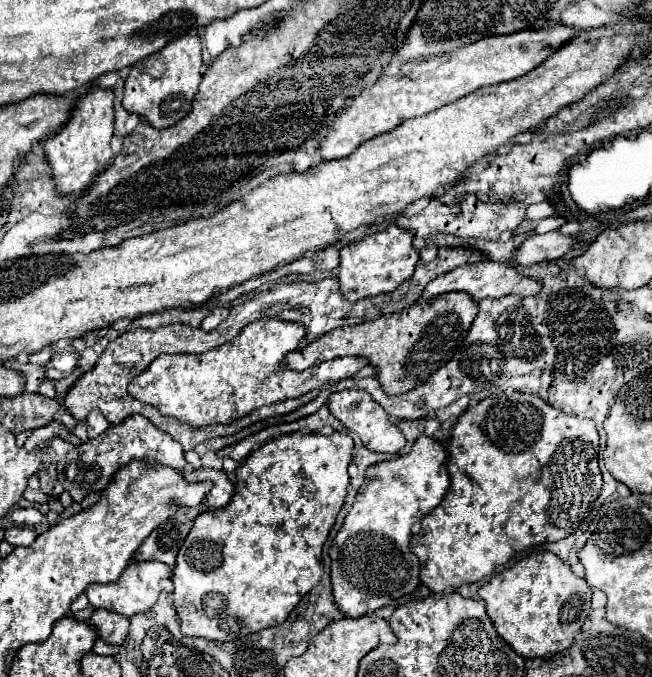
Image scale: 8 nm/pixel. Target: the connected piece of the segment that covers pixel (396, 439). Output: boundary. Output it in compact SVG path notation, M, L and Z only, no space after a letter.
M342 390L342 392L332 392L330 400L328 400L328 408L330 412L352 432L356 432L360 436L360 440L364 442L364 446L372 452L388 452L388 454L396 454L404 448L406 438L402 436L402 432L396 428L396 424L390 420L390 416L384 412L384 408L380 408L380 404L376 404L366 392L360 390Z

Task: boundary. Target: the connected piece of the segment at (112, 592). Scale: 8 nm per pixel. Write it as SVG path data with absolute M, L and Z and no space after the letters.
M132 562L124 568L122 576L112 584L92 584L86 588L86 596L94 608L104 608L110 612L118 612L126 618L132 618L134 614L148 612L158 596L160 596L160 580L170 576L170 568L162 562Z

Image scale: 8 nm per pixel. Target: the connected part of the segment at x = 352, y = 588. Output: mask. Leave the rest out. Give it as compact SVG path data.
M422 434L414 442L410 454L366 468L366 480L330 548L332 594L346 616L358 618L372 614L412 594L420 584L420 562L408 548L410 530L422 516L440 504L448 490L450 476L448 468L444 468L446 458L444 444Z

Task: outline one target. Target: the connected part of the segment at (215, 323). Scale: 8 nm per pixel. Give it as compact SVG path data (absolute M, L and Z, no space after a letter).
M224 306L214 308L214 310L212 310L204 320L202 320L202 330L210 332L212 328L218 328L226 316L228 316L228 308L224 308Z

